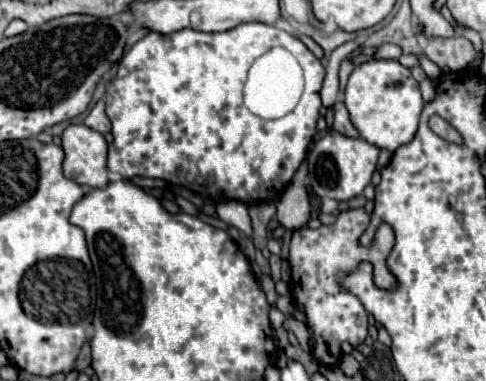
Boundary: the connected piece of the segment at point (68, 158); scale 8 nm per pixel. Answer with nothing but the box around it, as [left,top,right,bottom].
[63,125,107,187]

